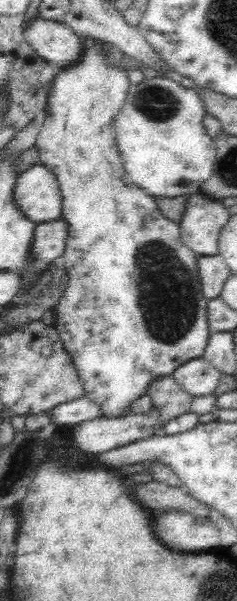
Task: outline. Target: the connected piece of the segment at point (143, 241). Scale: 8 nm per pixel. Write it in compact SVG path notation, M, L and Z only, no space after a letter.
M80 37L81 46L79 58L74 63L62 66L52 78L50 89L46 94L46 115L36 138L34 147L39 151L39 158L44 166L55 174L63 195L62 218L67 222L67 238L65 239L64 254L61 258L64 261L68 274L67 290L59 302L55 304L54 320L55 327L59 331L61 340L65 345L67 352L75 361L75 369L79 373L79 378L85 387L84 396L93 400L95 404L101 407L103 416L116 417L129 413L128 406L140 394L147 390L147 385L154 378L163 375L172 375L173 371L184 362L195 357L201 357L204 353L205 343L210 330L207 324L207 303L208 298L203 295L201 280L198 275L196 258L197 254L186 247L181 240L179 224L170 222L157 209L156 197L146 194L139 186L131 182L131 178L125 174L125 168L121 163L117 143L116 143L116 118L119 109L125 104L125 98L129 87L132 85L129 81L128 70L121 65L115 65L109 61L105 46L99 39L88 39Z

